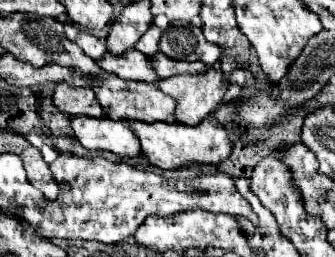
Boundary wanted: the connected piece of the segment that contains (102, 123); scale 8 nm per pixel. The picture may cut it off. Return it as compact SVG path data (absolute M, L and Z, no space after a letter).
M72 118L72 130L78 142L88 150L108 150L118 156L140 156L142 148L134 130L124 122L110 118Z

